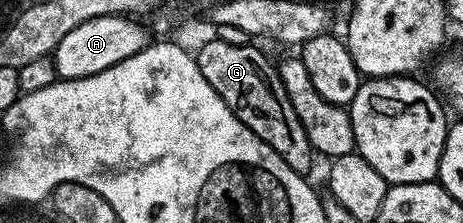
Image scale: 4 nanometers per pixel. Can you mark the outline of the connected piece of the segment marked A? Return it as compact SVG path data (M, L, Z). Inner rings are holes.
M123 16L93 18L89 22L81 22L77 30L69 30L53 53L56 77L60 80L76 80L101 74L101 70L109 70L109 66L117 66L117 62L125 62L125 58L147 47L149 37L146 30L127 20Z

